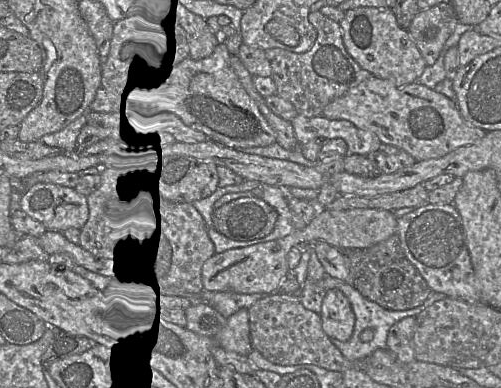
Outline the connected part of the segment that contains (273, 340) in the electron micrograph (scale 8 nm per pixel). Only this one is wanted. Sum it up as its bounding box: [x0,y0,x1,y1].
[248,294,359,372]

